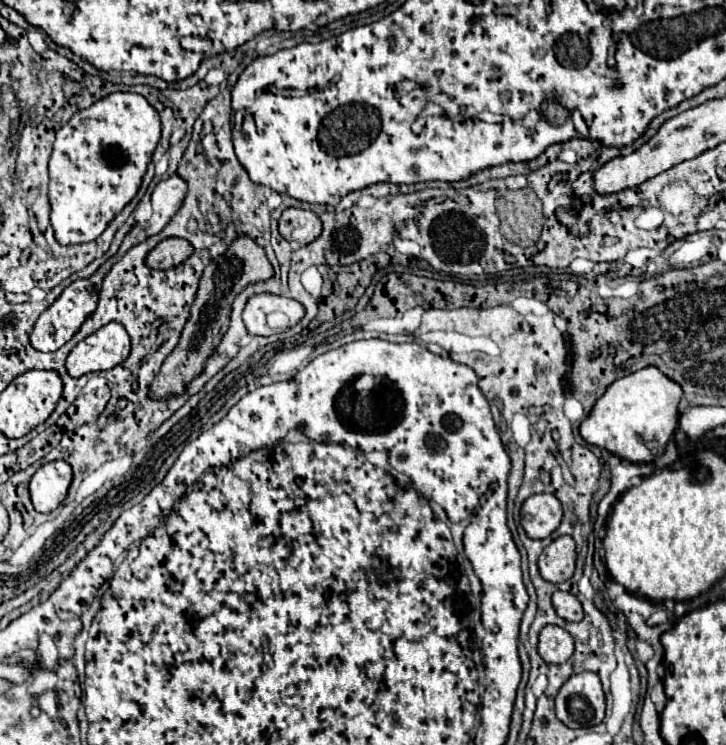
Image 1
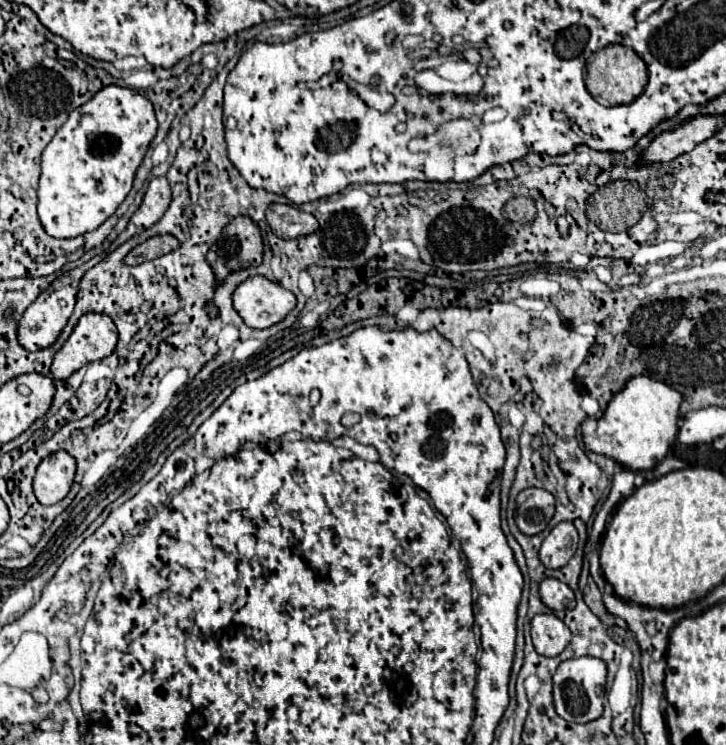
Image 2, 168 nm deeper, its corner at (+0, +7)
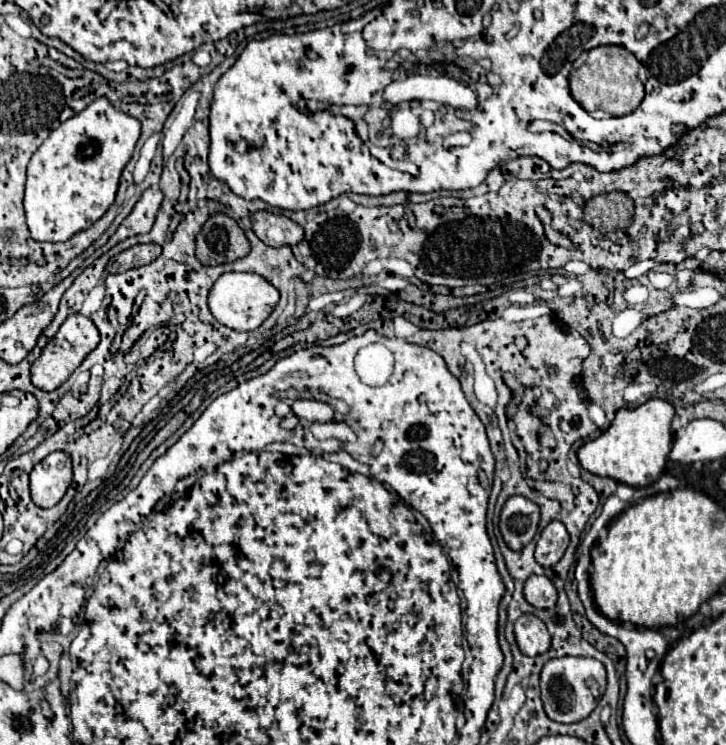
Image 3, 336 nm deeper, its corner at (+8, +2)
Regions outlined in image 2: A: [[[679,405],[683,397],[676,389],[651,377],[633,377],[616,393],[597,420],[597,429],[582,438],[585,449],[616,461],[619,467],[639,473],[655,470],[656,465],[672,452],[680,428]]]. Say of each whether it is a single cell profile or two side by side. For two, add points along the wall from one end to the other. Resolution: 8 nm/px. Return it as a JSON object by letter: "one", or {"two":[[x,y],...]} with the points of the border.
{"A":"one"}

